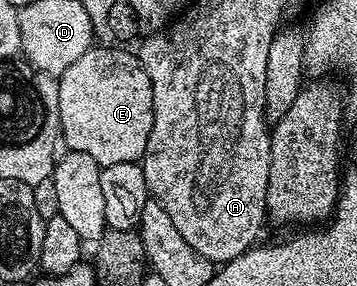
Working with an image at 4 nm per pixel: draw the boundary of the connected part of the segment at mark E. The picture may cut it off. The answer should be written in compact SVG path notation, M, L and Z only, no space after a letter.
M92 46L58 77L62 141L67 150L89 154L101 168L140 161L152 134L152 82L132 51L112 47Z

